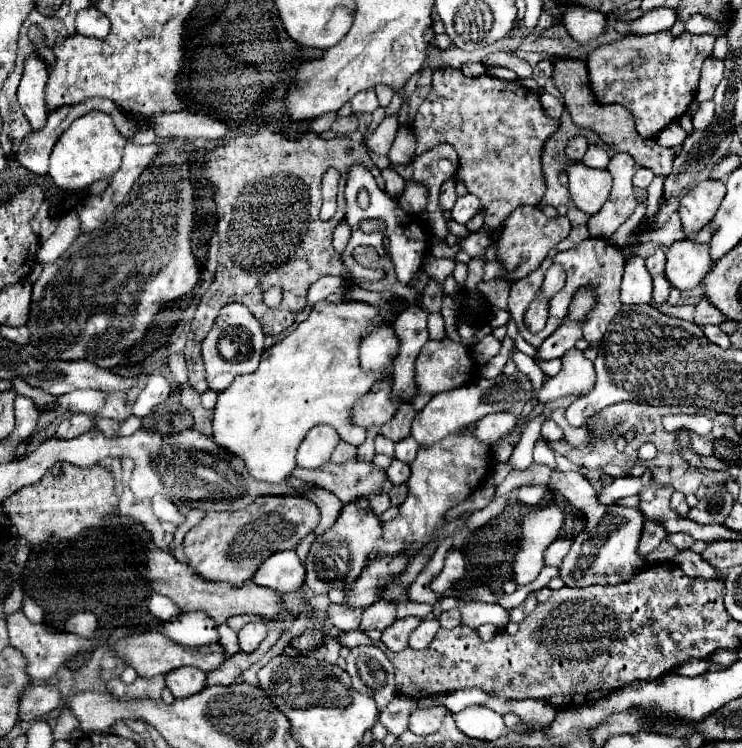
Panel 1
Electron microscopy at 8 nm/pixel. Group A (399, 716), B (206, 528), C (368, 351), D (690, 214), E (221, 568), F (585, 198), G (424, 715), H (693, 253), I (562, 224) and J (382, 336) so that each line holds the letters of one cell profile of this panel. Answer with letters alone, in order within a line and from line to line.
A
B E
C J
D
F
G
H
I

